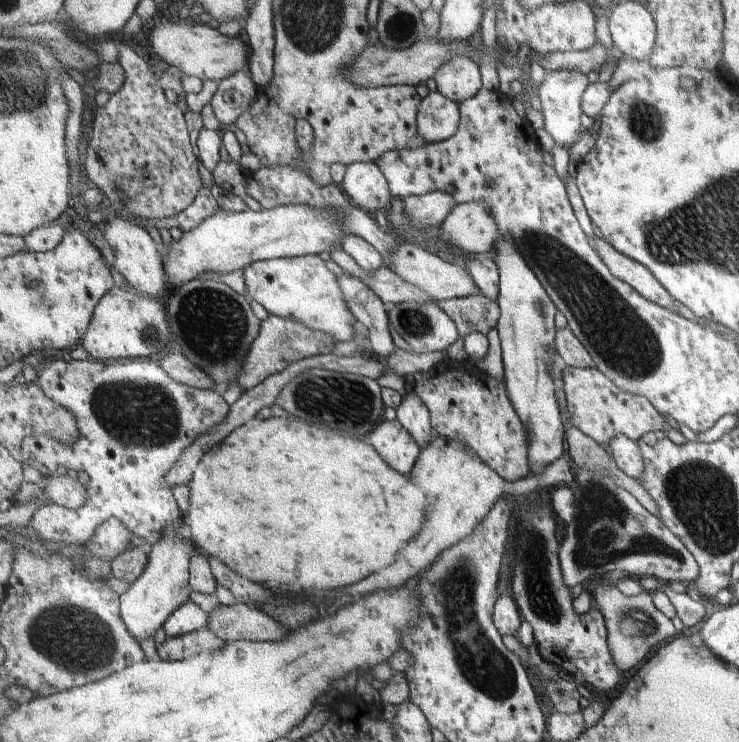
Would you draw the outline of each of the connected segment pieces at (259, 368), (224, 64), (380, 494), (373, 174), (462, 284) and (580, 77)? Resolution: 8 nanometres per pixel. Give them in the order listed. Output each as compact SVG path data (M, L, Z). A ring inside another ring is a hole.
M269 315L269 318L263 321L258 340L254 341L246 364L240 373L240 385L246 390L253 389L295 362L332 353L335 350L335 344L336 341L326 333L310 330L303 324L276 315Z
M194 20L186 22L163 22L151 31L150 41L153 52L158 58L166 61L170 66L177 66L185 74L193 74L200 80L215 78L218 82L234 76L248 66L249 56L244 35L232 38L223 36L219 30L198 23Z
M291 415L286 418L270 417L266 420L253 418L226 439L221 439L219 446L203 455L187 486L190 489L190 508L184 513L182 522L188 525L191 540L201 554L221 560L228 568L249 581L293 589L299 589L301 586L303 592L313 593L313 588L338 592L345 589L343 586L355 584L383 570L393 564L399 554L407 552L408 544L422 531L424 524L426 493L423 488L415 485L409 475L401 475L386 464L367 439L335 431L327 425L309 424Z
M370 161L351 164L341 188L354 204L371 214L389 209L395 200L380 166Z
M399 240L397 253L391 262L392 270L406 282L417 286L436 300L448 300L470 295L482 295L482 291L468 272L465 264L445 261L435 253L431 253L417 242Z
M560 69L547 72L540 85L541 114L543 117L543 130L551 136L556 146L567 147L570 152L577 141L577 134L581 127L581 116L584 114L583 96L590 86L589 76L578 71Z

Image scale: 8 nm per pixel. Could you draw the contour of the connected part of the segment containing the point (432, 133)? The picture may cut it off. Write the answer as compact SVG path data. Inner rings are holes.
M437 90L422 100L418 113L418 134L426 143L439 143L458 132L460 121L459 104Z

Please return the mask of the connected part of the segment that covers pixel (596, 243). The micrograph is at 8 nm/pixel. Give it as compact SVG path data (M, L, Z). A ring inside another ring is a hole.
M595 236L591 242L616 278L631 284L650 302L677 313L676 299L665 289L665 286L650 269L626 256L603 238Z

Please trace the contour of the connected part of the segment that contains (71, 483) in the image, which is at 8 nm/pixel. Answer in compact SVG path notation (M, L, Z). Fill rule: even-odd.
M53 473L41 484L48 498L67 509L81 509L88 500L88 489L77 478Z

